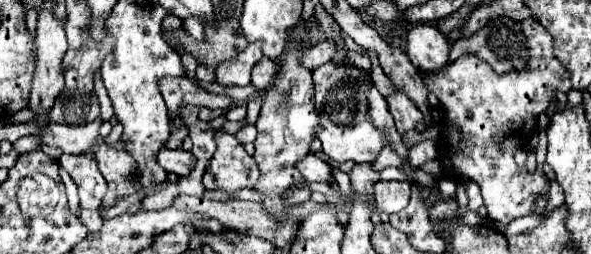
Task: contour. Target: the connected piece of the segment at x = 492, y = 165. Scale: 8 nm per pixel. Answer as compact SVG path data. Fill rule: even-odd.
M523 19L519 21L525 37L527 37L527 47L529 47L529 59L527 67L523 71L513 71L505 75L497 75L491 65L479 61L475 55L461 55L455 63L447 65L443 71L429 73L425 79L425 85L429 91L437 95L437 99L443 105L445 117L453 125L453 129L447 135L441 135L441 149L443 155L439 157L443 171L449 175L457 177L469 177L479 183L483 201L487 207L489 219L509 225L513 219L529 215L535 211L537 201L543 195L549 194L550 182L542 168L536 168L534 171L521 169L513 159L513 153L529 141L529 135L533 133L537 125L537 117L547 111L551 101L555 101L557 93L569 93L571 91L571 77L567 69L561 65L561 61L553 55L553 45L547 33L543 33L543 27L535 19Z

